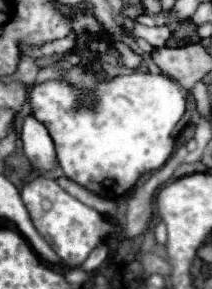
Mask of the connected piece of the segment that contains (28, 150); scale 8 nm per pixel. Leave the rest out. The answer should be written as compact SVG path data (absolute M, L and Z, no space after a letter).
M33 114L23 118L21 142L23 142L23 152L33 164L37 174L41 170L49 170L55 166L57 158L55 158L55 146L49 136L49 130Z

